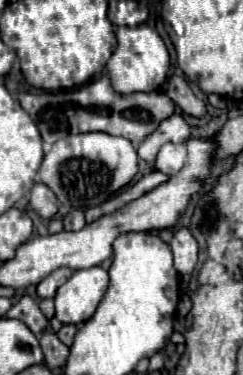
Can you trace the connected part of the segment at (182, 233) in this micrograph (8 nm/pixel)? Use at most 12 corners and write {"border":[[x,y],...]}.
{"border":[[178,228],[170,240],[180,274],[192,274],[198,244],[188,228]]}

